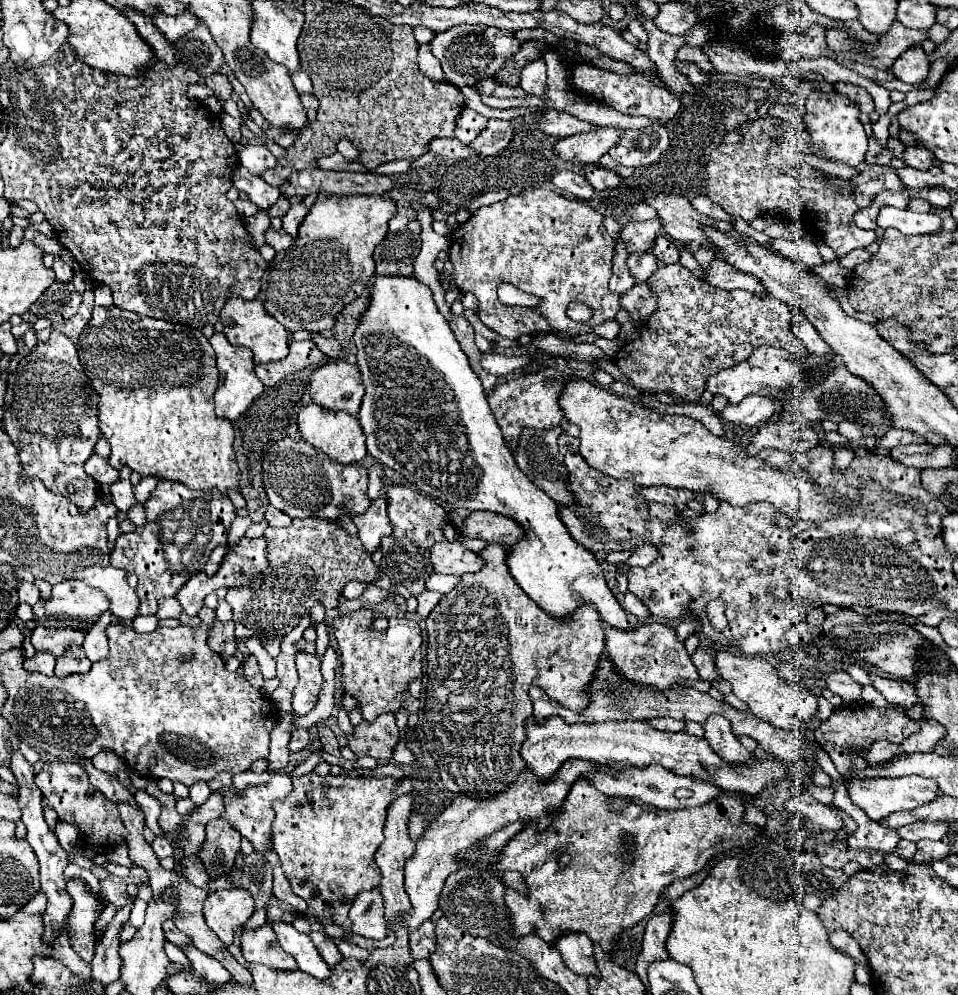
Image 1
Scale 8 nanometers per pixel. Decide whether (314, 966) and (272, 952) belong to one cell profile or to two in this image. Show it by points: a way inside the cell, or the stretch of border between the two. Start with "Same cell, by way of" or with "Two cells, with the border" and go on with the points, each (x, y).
Two cells, with the border (269, 924), (275, 931), (275, 934), (277, 934), (279, 944), (283, 947), (283, 950), (291, 954), (295, 962), (297, 962), (298, 969)

